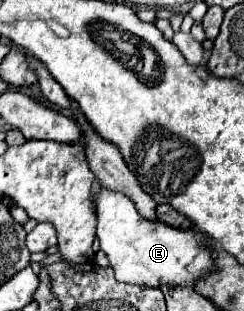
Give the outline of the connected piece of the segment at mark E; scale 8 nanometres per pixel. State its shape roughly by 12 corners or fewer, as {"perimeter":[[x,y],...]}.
{"perimeter":[[94,183],[96,237],[116,279],[194,285],[206,235],[152,223]]}

